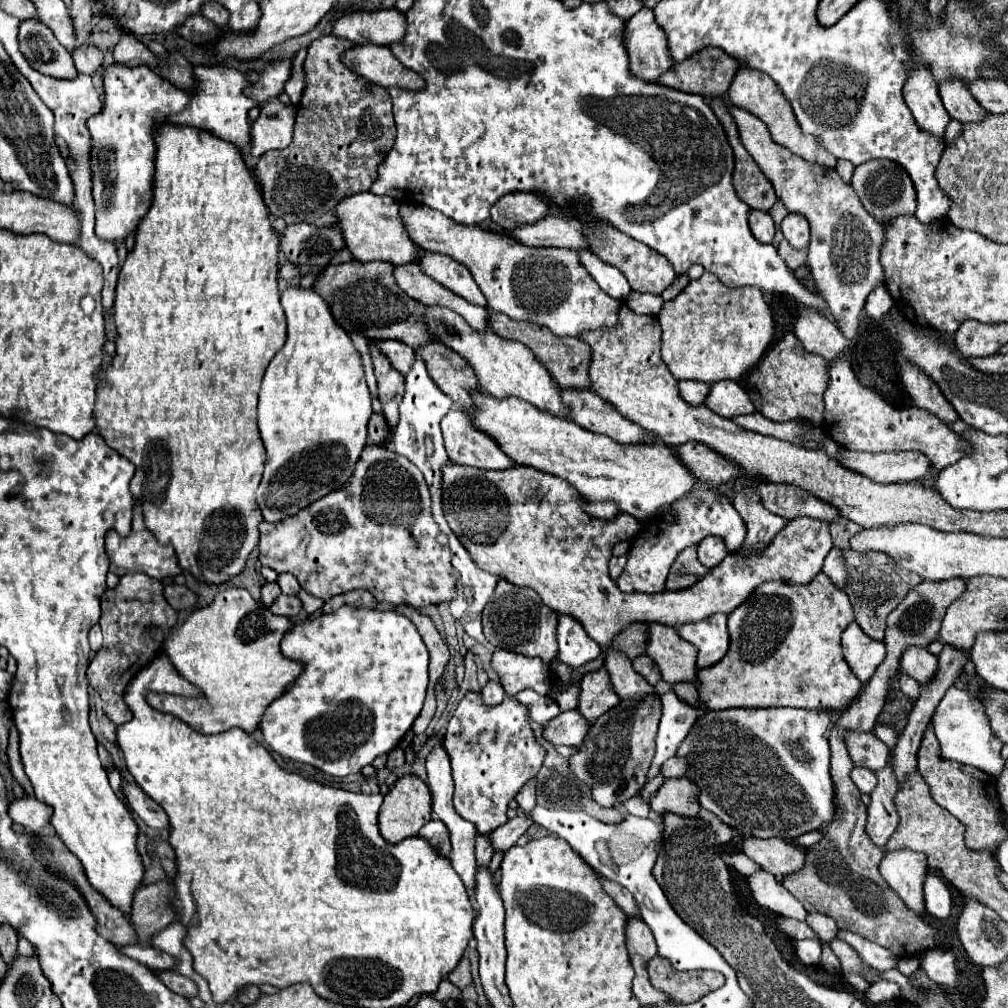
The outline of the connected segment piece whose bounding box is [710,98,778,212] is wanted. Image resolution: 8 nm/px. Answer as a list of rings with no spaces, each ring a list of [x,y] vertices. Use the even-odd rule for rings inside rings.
[[[712,98],[710,102],[716,118],[720,120],[720,124],[726,130],[728,142],[734,150],[734,176],[732,176],[732,184],[738,192],[738,198],[742,202],[746,202],[750,208],[754,210],[762,210],[768,212],[774,204],[776,204],[776,192],[770,184],[770,180],[762,174],[762,170],[758,168],[758,164],[754,162],[754,158],[746,152],[746,148],[740,142],[738,136],[738,128],[732,120],[732,116],[728,114],[726,104],[720,98]]]

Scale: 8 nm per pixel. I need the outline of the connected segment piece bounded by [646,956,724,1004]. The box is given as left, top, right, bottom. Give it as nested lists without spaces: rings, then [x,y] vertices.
[[[654,956],[646,964],[650,982],[654,988],[662,990],[670,996],[674,1004],[696,1002],[708,992],[720,988],[724,984],[724,976],[712,970],[692,970],[692,972],[676,972],[668,960]]]

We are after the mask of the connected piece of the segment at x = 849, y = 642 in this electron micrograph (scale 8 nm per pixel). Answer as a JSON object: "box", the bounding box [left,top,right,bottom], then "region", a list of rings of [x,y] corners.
{"box":[842,622,886,684],"region":[[[856,622],[848,624],[848,628],[842,632],[842,650],[848,666],[862,684],[872,678],[886,654],[884,642],[870,640],[870,636],[866,636]]]}

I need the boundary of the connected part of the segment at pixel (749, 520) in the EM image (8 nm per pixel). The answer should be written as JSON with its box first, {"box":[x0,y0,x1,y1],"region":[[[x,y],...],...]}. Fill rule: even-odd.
{"box":[734,476,786,554],"region":[[[744,476],[734,482],[734,508],[746,522],[748,536],[740,548],[742,554],[752,554],[754,548],[764,548],[770,544],[774,534],[784,528],[786,518],[778,514],[770,514],[764,504],[758,500],[758,492],[754,488],[762,482],[758,476]]]}

